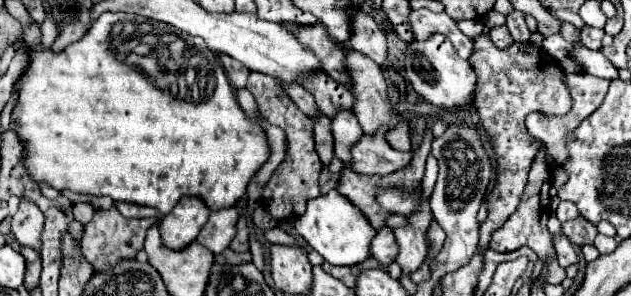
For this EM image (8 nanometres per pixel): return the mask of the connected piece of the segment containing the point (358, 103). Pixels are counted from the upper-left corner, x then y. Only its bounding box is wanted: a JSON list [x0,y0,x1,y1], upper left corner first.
[347,49,399,135]

